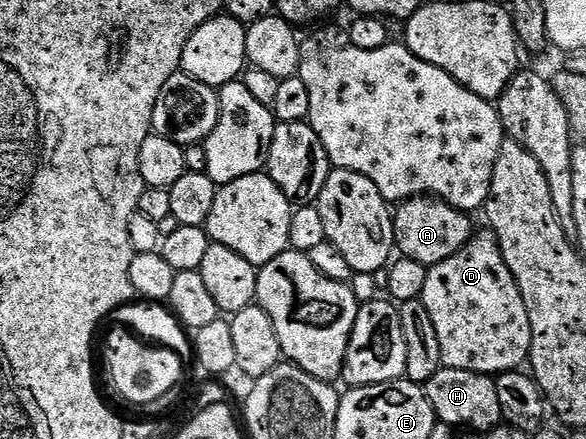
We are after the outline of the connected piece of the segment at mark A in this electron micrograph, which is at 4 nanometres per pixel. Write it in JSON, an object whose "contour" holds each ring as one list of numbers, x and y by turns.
{"contour":[[422,196,409,198,396,207,393,216,393,241,400,257,410,258,424,266,434,266,459,252,475,233,468,213,448,206,439,198]]}

